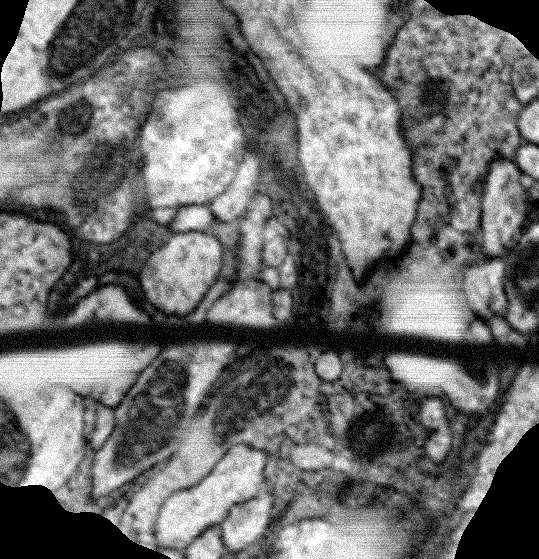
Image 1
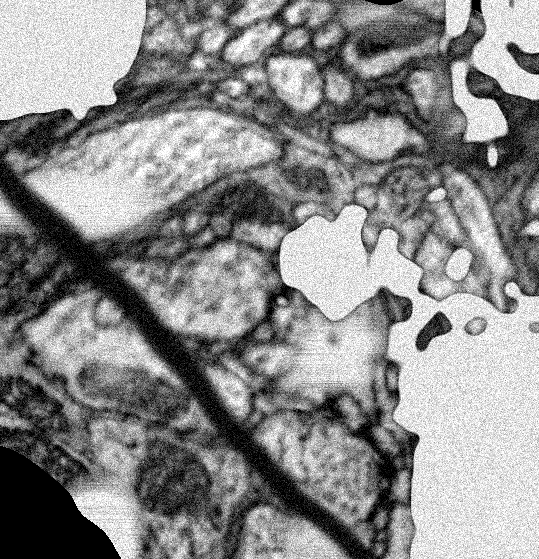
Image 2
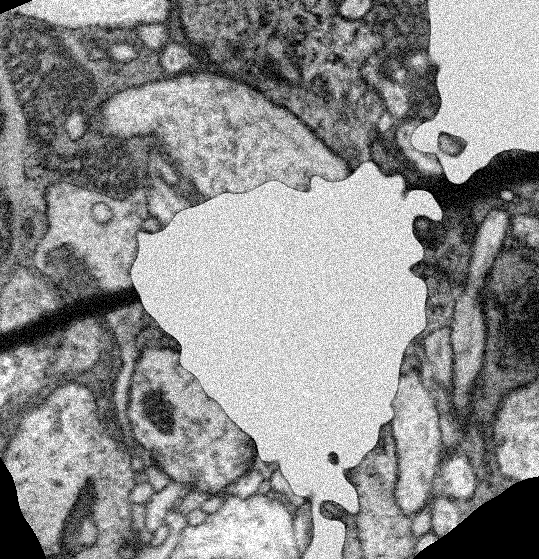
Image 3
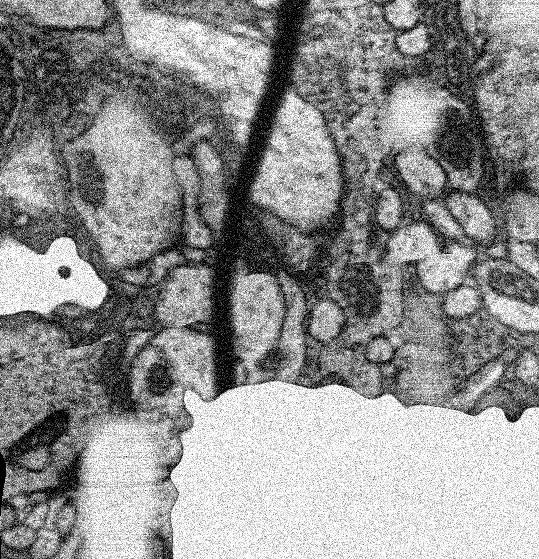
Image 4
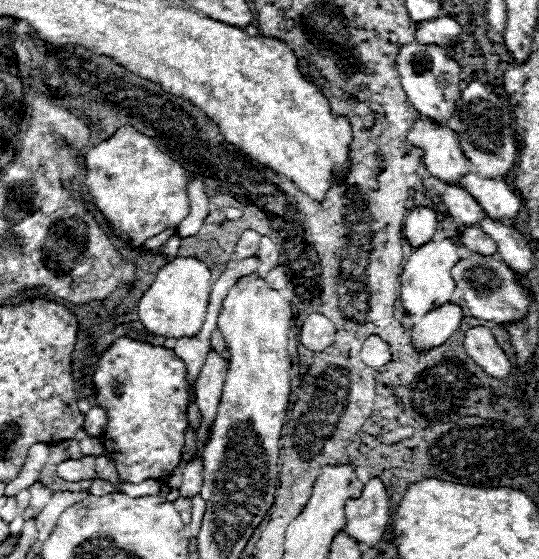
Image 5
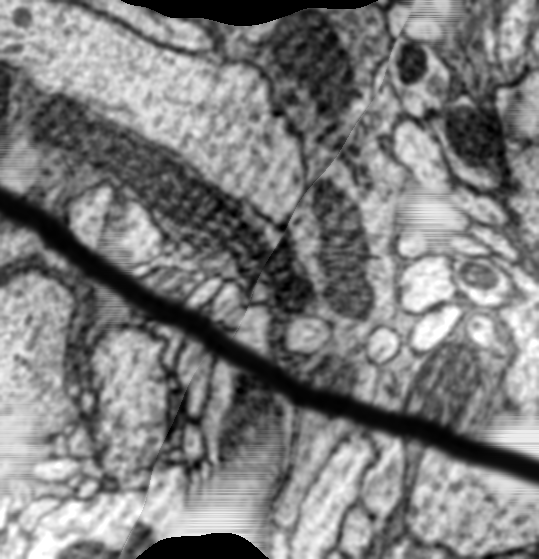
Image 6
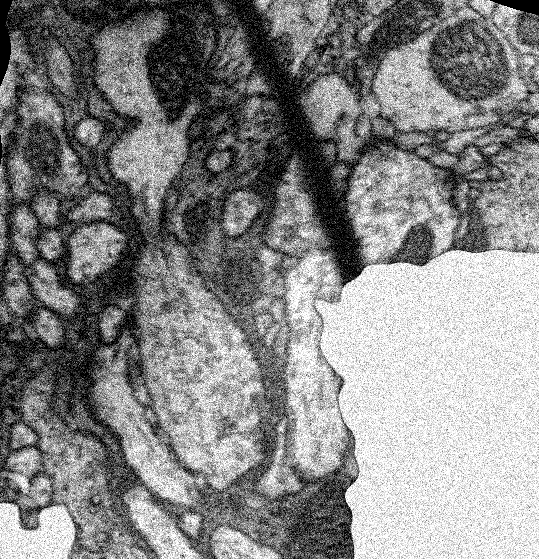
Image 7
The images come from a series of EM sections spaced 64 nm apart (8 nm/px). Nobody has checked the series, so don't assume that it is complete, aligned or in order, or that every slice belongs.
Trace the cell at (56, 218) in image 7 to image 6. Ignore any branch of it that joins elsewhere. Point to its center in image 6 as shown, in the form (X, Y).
(464, 244)

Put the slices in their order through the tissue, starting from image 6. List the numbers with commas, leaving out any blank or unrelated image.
6, 5, 1, 4, 3, 2, 7

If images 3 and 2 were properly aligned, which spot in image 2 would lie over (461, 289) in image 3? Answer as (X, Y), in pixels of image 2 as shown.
(426, 152)

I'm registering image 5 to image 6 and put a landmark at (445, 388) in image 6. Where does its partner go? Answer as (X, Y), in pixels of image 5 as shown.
(441, 391)

